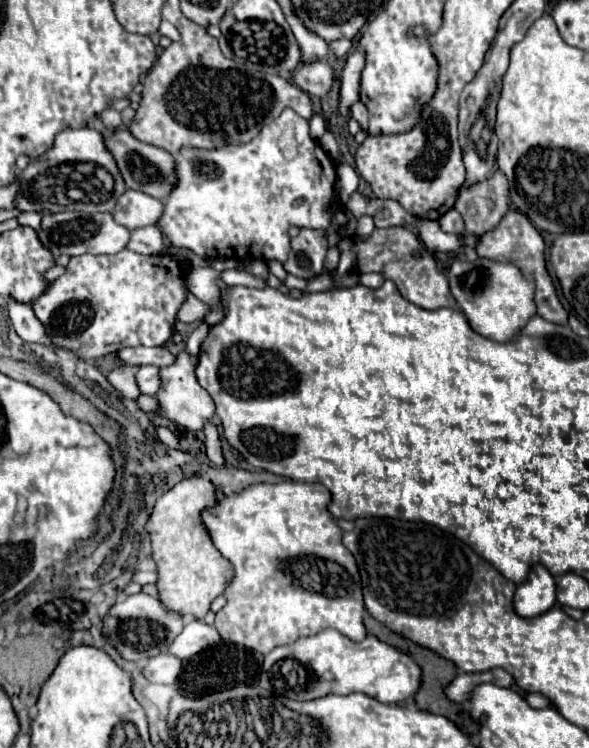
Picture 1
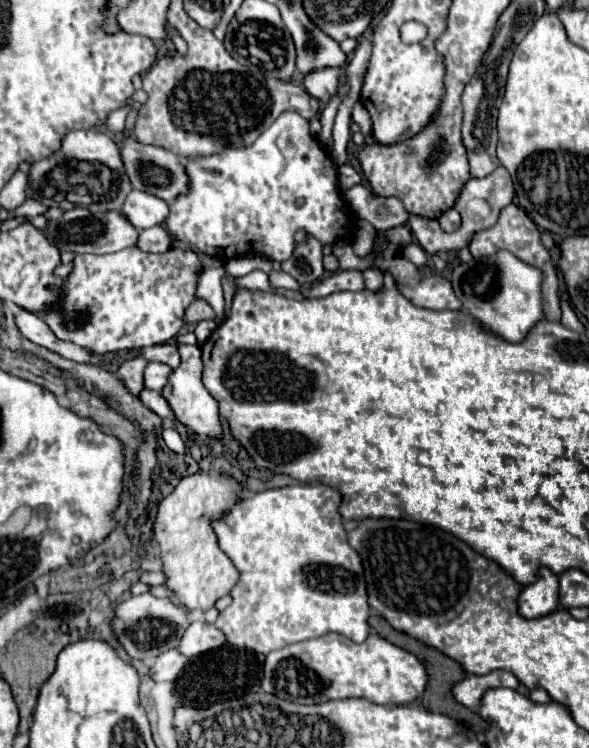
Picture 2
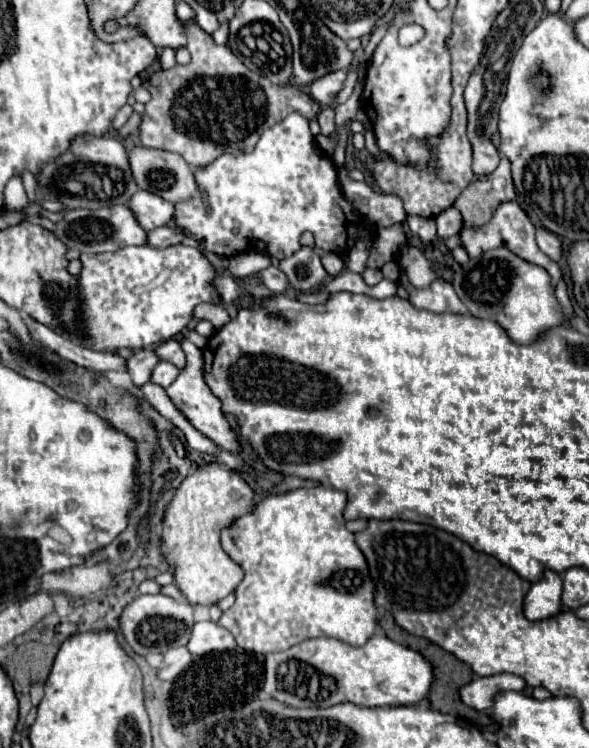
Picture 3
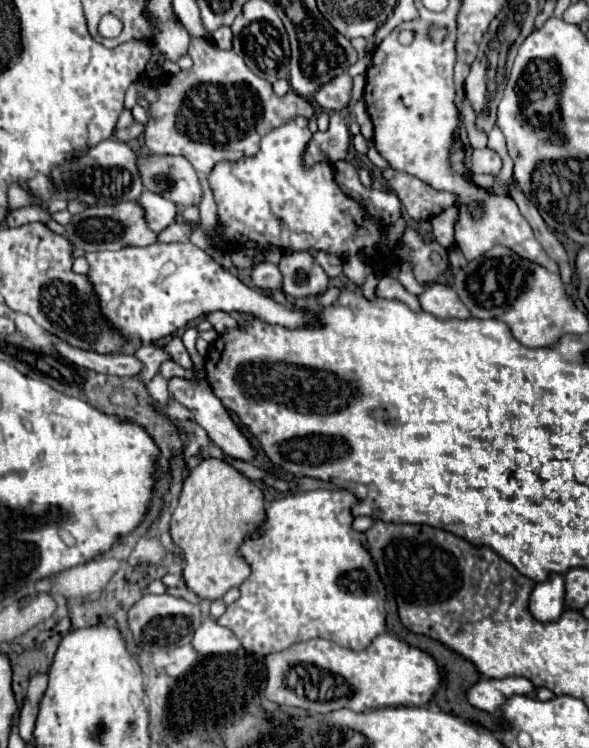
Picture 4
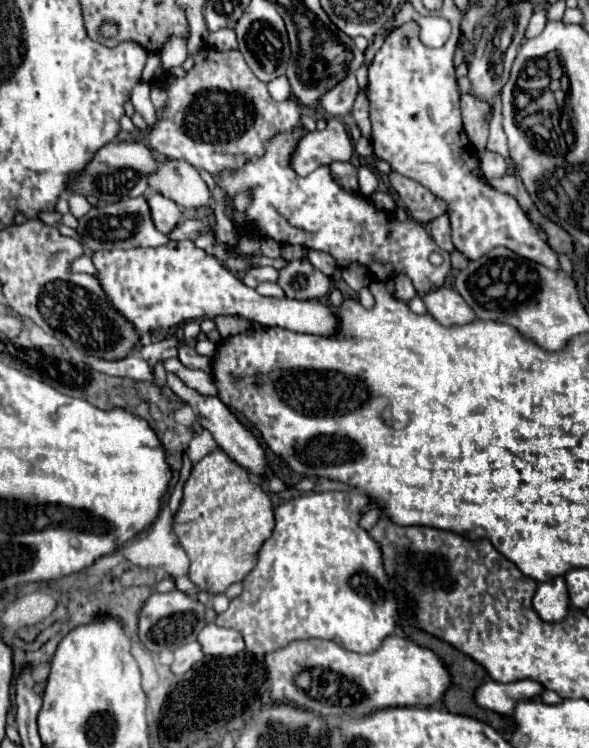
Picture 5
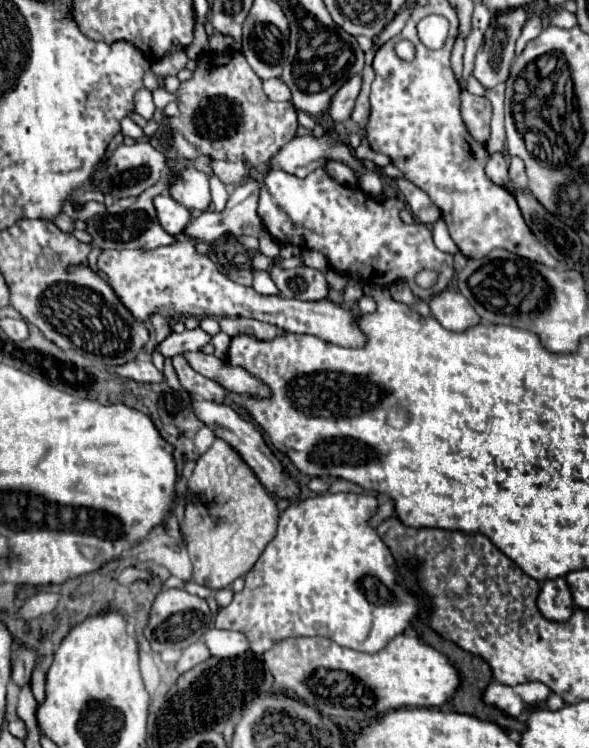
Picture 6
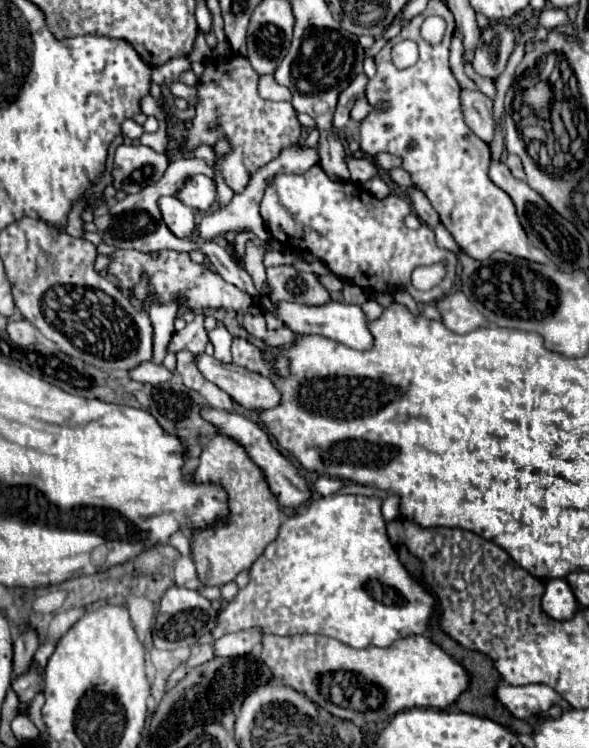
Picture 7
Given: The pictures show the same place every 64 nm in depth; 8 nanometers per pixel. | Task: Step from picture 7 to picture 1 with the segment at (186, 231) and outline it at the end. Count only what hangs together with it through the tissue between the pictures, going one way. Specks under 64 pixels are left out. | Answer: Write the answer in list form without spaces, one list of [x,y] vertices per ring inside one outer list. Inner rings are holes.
[[[126,190],[124,196],[120,196],[120,200],[116,202],[112,216],[118,224],[132,230],[132,228],[156,224],[162,212],[164,212],[162,200],[156,200],[144,192]]]

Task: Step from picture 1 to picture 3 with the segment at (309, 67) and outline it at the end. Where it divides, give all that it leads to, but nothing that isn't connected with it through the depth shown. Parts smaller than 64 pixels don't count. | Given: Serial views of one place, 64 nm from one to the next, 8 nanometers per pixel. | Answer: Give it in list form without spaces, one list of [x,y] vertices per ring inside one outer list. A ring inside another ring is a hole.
[[[328,72],[328,76],[322,76],[320,80],[314,80],[310,84],[310,96],[320,104],[320,106],[330,106],[338,90],[342,88],[346,80],[346,72]]]

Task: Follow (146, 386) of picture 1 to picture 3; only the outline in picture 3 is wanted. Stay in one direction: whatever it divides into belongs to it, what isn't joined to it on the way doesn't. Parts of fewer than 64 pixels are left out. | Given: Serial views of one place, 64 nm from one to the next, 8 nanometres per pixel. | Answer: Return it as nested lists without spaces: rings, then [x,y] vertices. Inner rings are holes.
[[[158,362],[156,364],[156,368],[152,370],[152,376],[150,376],[150,382],[152,384],[158,384],[158,386],[162,386],[162,388],[168,388],[168,384],[172,384],[172,380],[178,376],[178,368],[174,366],[174,364],[170,364],[170,362]]]

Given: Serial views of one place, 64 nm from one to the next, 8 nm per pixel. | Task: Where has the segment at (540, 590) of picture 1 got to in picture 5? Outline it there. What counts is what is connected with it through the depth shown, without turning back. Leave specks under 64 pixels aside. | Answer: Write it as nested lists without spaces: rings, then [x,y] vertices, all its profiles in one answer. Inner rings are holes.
[[[556,576],[548,582],[538,584],[538,590],[532,598],[532,606],[536,608],[536,614],[544,622],[560,622],[566,618],[570,600],[566,592],[566,582],[562,576]]]

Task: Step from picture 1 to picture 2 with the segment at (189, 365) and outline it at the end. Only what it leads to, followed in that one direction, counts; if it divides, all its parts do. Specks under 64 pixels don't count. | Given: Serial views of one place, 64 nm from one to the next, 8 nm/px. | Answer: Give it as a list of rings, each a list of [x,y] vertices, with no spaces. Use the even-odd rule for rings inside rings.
[[[180,344],[180,366],[174,368],[168,374],[168,384],[166,388],[160,392],[168,406],[172,408],[174,416],[178,422],[182,422],[186,428],[190,428],[192,432],[200,434],[200,436],[218,436],[222,438],[222,424],[220,424],[220,416],[218,416],[218,402],[210,396],[210,392],[204,388],[200,374],[202,374],[202,358],[200,358],[200,348],[198,346],[190,346],[190,344]]]

